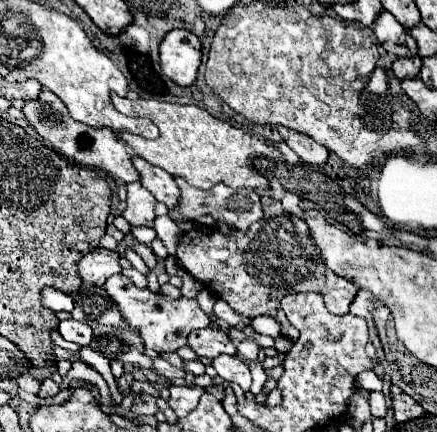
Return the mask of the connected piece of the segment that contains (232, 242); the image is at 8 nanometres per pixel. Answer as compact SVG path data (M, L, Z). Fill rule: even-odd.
M263 196L263 212L263 218L251 224L249 232L231 228L229 234L223 234L213 228L211 234L197 232L195 238L181 240L175 258L191 276L201 280L207 290L225 300L237 314L247 318L271 316L281 324L283 336L297 340L299 332L293 332L293 324L279 308L279 300L287 292L319 292L323 294L327 310L343 316L349 312L349 304L359 288L323 268L323 262L317 256L319 252L315 252L315 246L307 238L307 224L297 216L287 214L279 200Z

